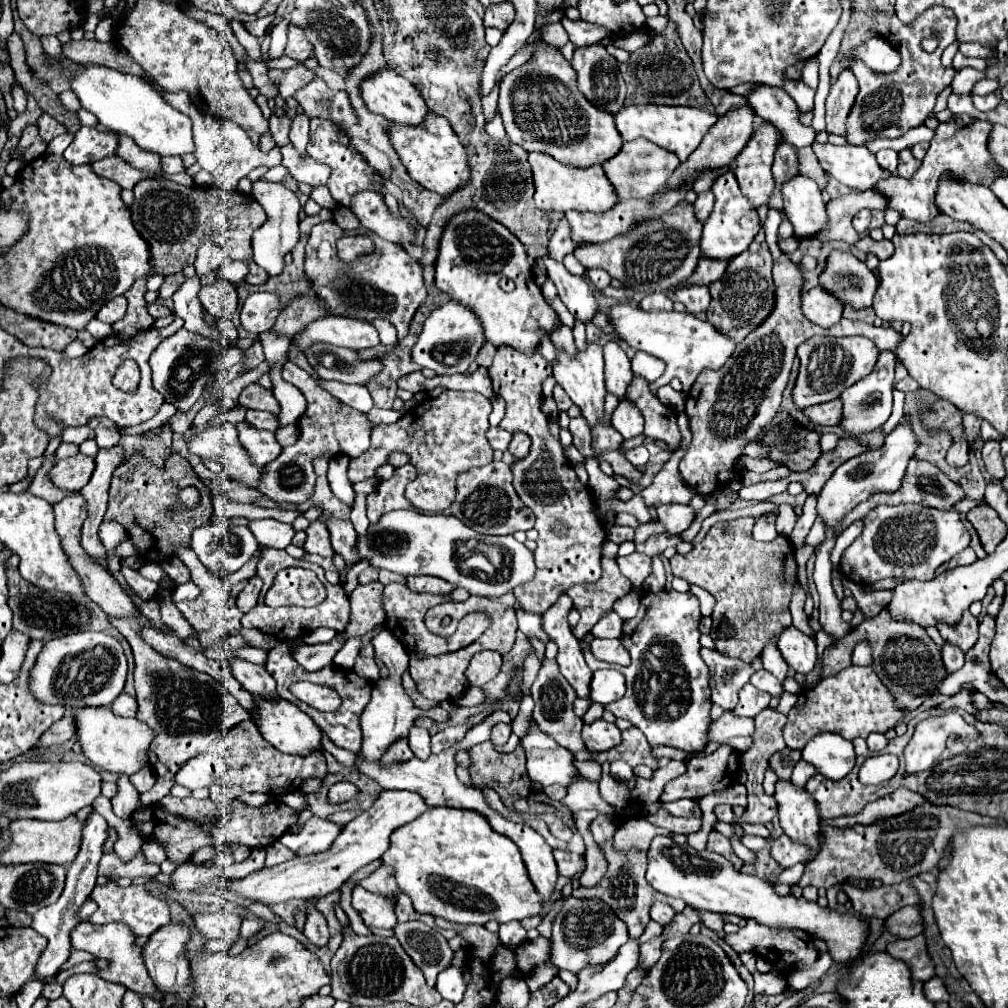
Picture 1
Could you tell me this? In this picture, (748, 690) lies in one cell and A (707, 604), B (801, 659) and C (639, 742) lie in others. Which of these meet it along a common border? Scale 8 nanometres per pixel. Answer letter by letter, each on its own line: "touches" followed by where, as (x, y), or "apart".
A: apart
B: apart
C: apart

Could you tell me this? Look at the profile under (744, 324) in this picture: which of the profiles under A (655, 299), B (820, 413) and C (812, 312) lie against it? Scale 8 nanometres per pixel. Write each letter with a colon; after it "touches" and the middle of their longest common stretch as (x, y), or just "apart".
A: apart
B: apart
C: apart

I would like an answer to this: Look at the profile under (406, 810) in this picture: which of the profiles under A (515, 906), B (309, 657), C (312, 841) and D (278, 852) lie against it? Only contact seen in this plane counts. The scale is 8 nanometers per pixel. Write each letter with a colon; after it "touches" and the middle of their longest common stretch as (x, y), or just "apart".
A: touches (399, 827)
B: apart
C: touches (321, 851)
D: touches (279, 863)

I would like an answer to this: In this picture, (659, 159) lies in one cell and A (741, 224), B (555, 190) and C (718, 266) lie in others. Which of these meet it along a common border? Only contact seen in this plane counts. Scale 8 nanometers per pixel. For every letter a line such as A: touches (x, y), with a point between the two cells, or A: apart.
A: apart
B: touches (609, 182)
C: apart

